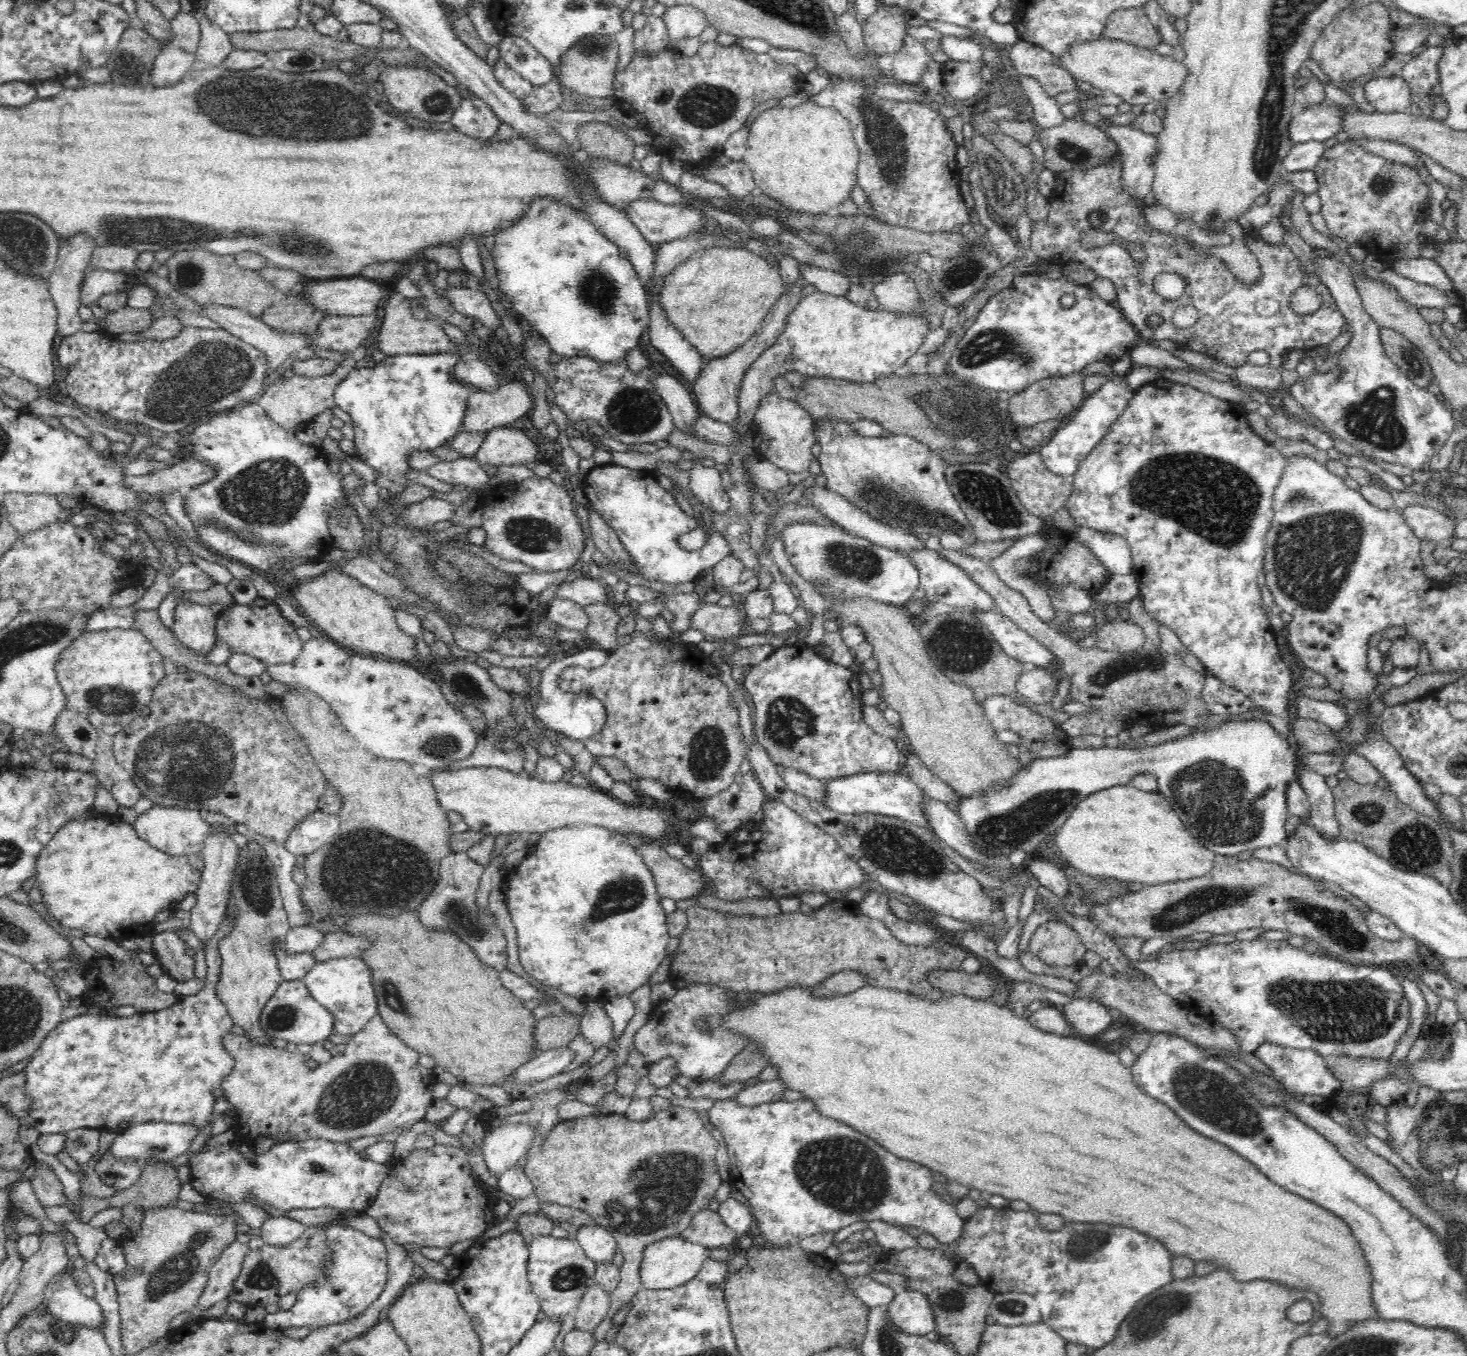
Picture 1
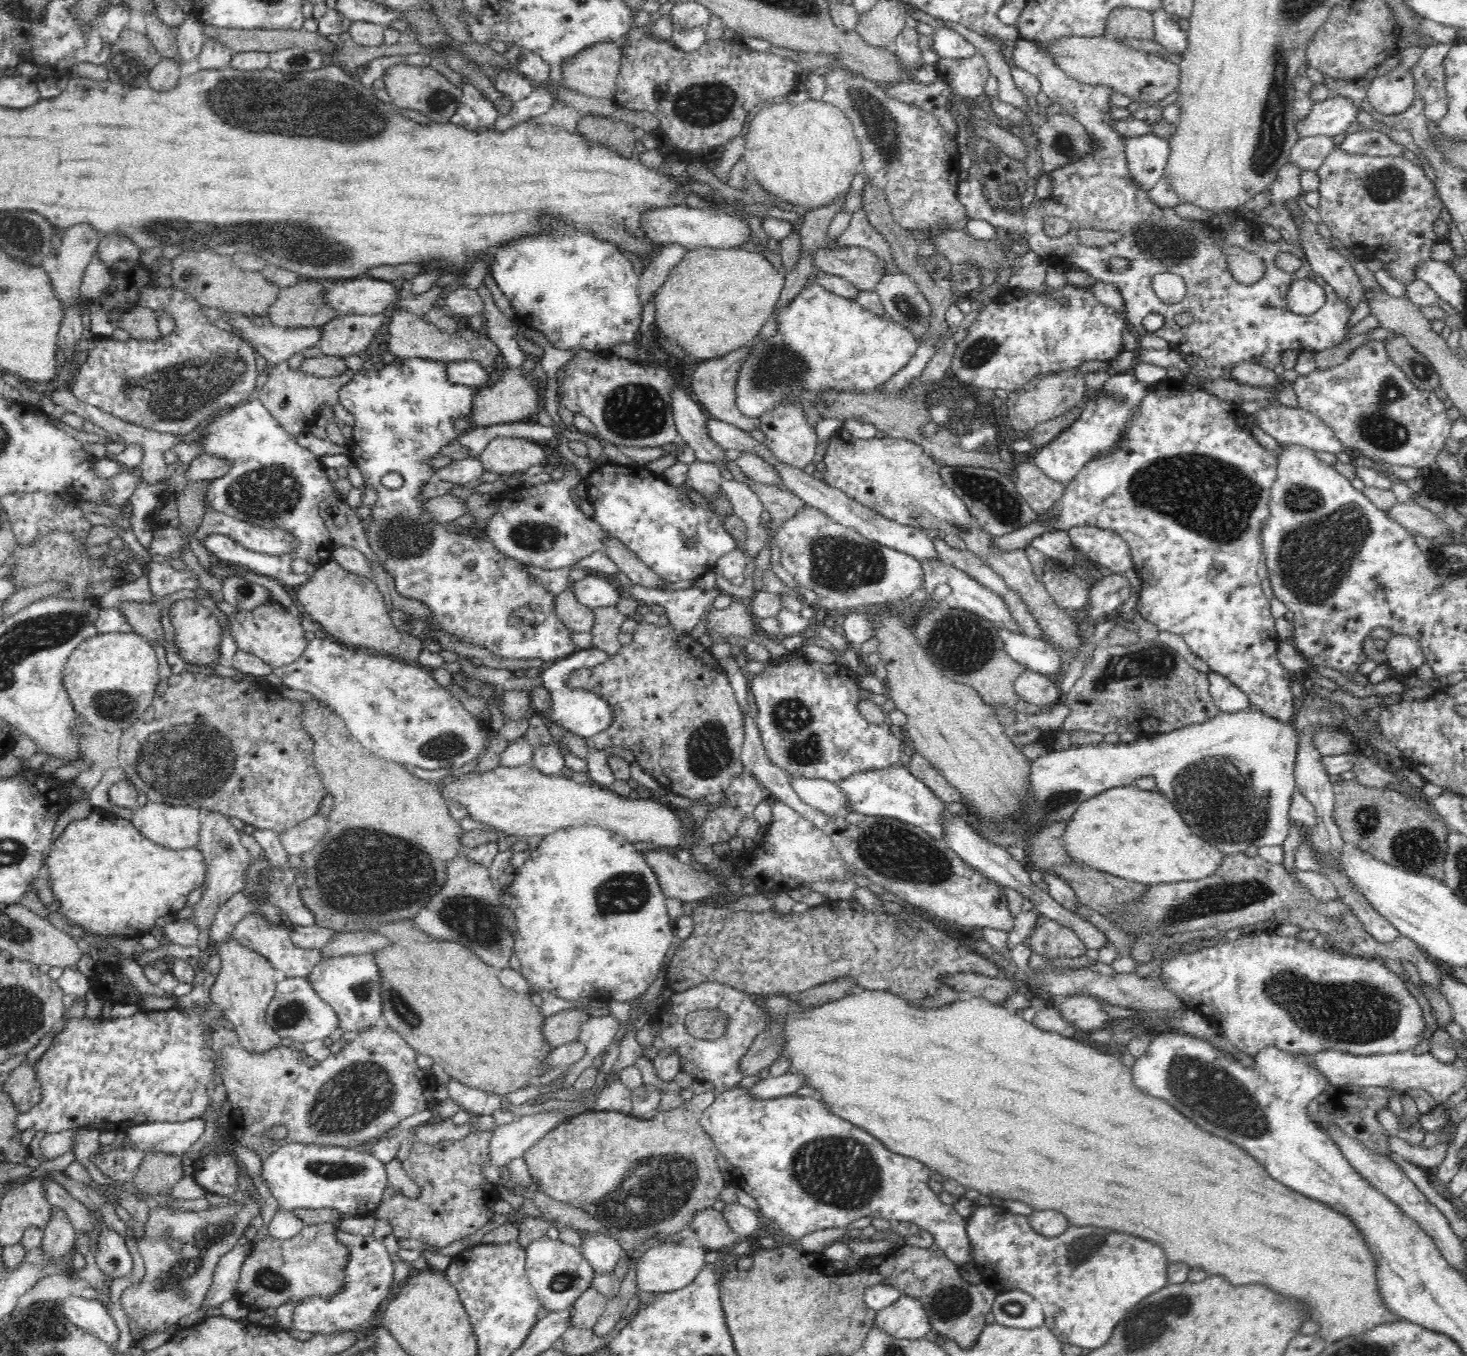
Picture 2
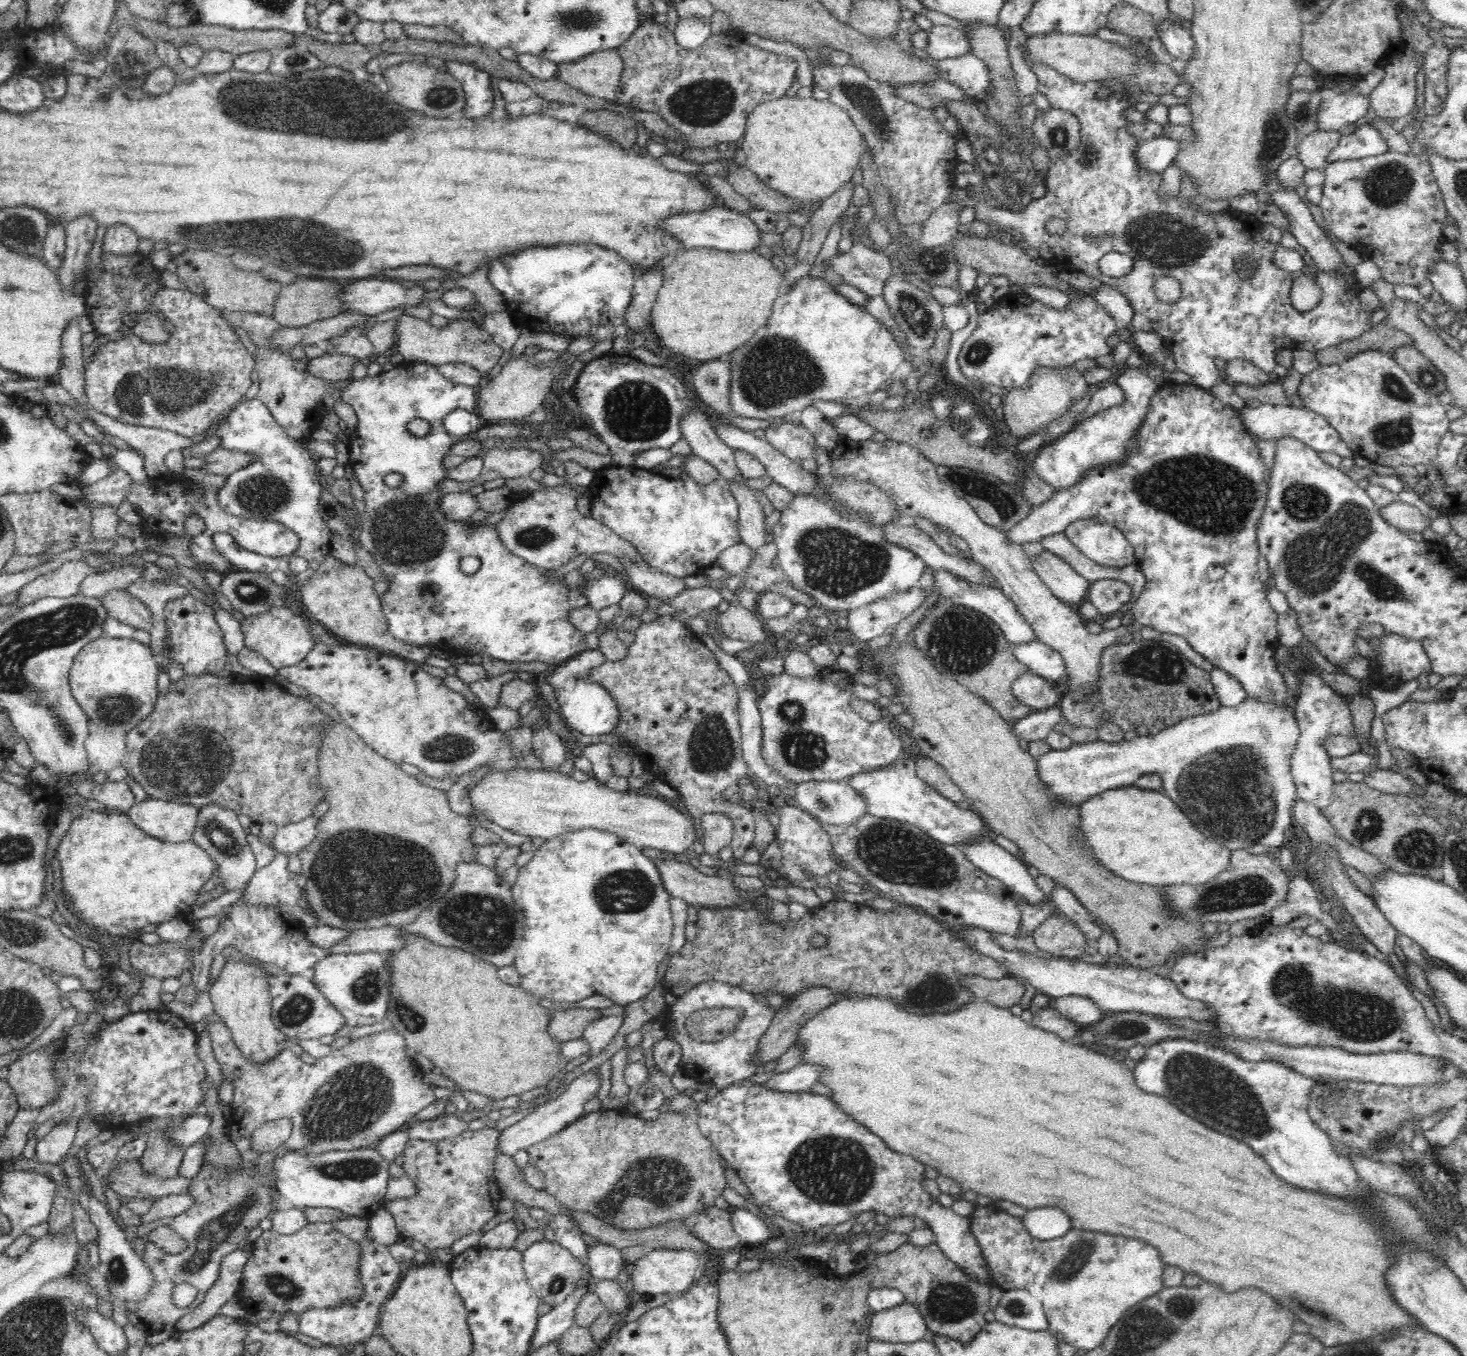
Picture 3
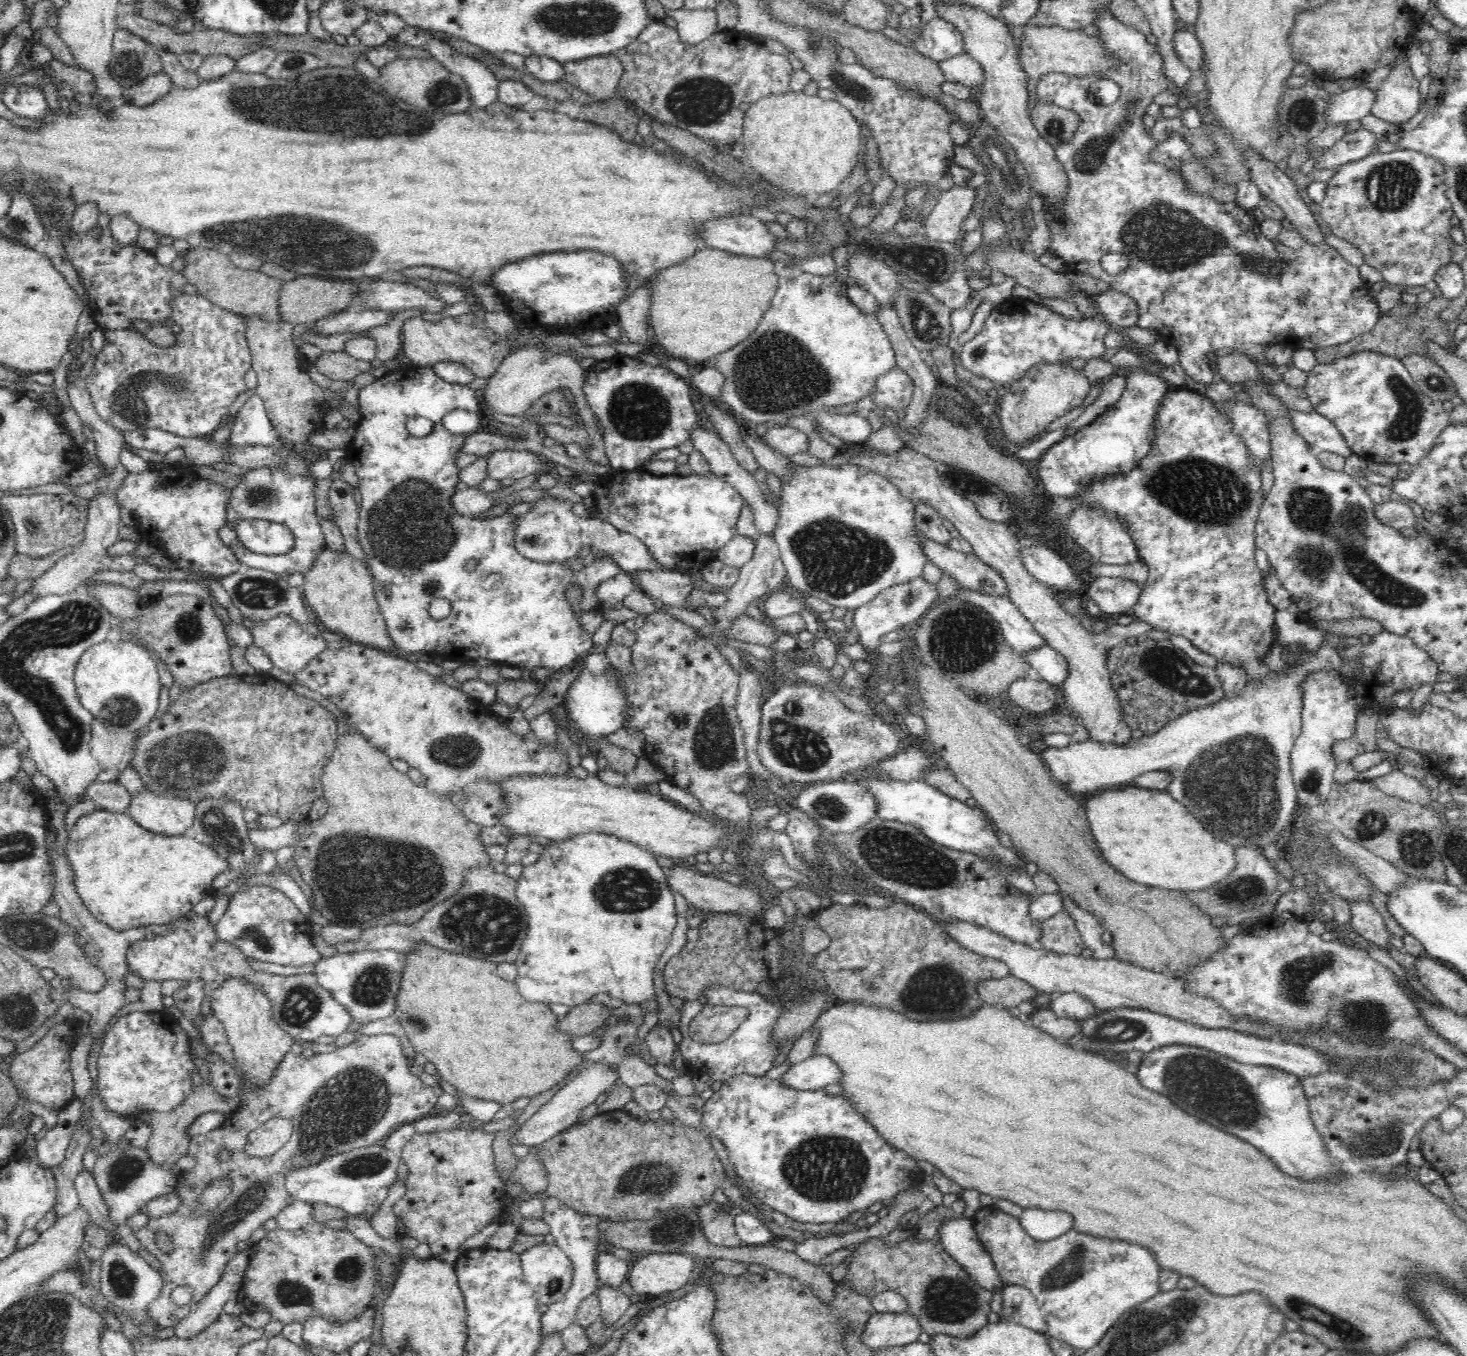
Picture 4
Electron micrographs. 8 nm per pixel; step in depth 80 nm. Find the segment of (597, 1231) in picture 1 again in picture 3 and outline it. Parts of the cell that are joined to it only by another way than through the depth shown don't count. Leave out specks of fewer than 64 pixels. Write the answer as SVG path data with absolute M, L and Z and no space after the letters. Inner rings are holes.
M591 1240L589 1242L588 1266L594 1281L616 1280L624 1272L624 1258L613 1246Z

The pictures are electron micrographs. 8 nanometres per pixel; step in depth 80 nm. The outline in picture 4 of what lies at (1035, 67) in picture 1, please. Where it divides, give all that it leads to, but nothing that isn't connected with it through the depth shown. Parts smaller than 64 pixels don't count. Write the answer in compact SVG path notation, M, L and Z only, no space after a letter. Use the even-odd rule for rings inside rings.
M1102 3L1097 9L1093 10L1093 23L1094 26L1098 26L1100 34L1098 38L1105 48L1105 54L1107 56L1114 56L1117 60L1117 65L1114 68L1107 68L1102 72L1090 73L1088 76L1069 75L1065 76L1062 73L1051 73L1045 75L1036 88L1038 91L1038 100L1044 103L1052 103L1063 108L1072 110L1078 117L1080 117L1079 127L1074 132L1074 136L1070 140L1062 140L1058 144L1058 148L1055 150L1056 157L1066 173L1068 173L1068 179L1070 179L1070 190L1068 190L1068 198L1066 198L1065 214L1067 218L1064 221L1049 220L1048 211L1046 211L1045 204L1042 205L1042 210L1046 220L1049 221L1049 229L1052 232L1052 241L1049 246L1049 252L1055 256L1062 258L1063 262L1067 266L1068 273L1073 273L1080 268L1080 272L1088 272L1095 278L1101 278L1105 282L1110 284L1110 288L1114 288L1117 291L1123 292L1132 297L1137 303L1140 312L1140 316L1137 319L1138 326L1142 328L1152 328L1158 331L1161 336L1161 340L1170 343L1178 348L1180 353L1179 364L1186 371L1186 374L1190 376L1195 382L1200 384L1210 384L1217 381L1217 376L1214 372L1214 368L1208 361L1207 355L1210 352L1215 352L1221 348L1230 348L1236 353L1251 358L1252 361L1256 361L1260 364L1267 364L1264 361L1264 355L1262 355L1263 346L1268 343L1278 343L1286 348L1291 348L1294 352L1300 350L1300 348L1309 348L1312 351L1316 351L1320 347L1333 347L1339 344L1349 343L1350 340L1359 337L1361 334L1370 332L1376 326L1378 319L1380 318L1381 311L1377 307L1376 301L1372 298L1372 292L1370 292L1371 285L1362 280L1360 276L1360 270L1358 266L1352 266L1348 263L1334 247L1328 245L1328 243L1314 244L1310 243L1306 239L1306 235L1296 227L1293 222L1289 222L1284 219L1281 222L1281 229L1279 230L1276 242L1266 237L1262 233L1260 224L1252 218L1249 212L1246 212L1244 208L1240 208L1236 202L1218 202L1214 200L1210 194L1205 192L1190 192L1190 186L1186 184L1186 178L1182 174L1174 174L1166 163L1162 161L1154 161L1153 153L1159 146L1158 140L1154 140L1150 136L1148 127L1144 126L1144 116L1148 113L1148 108L1154 103L1154 98L1162 92L1169 90L1169 80L1167 80L1164 63L1156 47L1148 43L1146 35L1136 27L1128 25L1128 23L1122 23L1118 17L1114 16L1114 13L1110 11L1108 3ZM1100 79L1110 79L1116 82L1121 87L1121 94L1119 99L1111 106L1103 106L1095 103L1091 103L1089 100L1089 87L1095 81ZM1276 244L1282 244L1282 246L1288 246L1294 250L1294 260L1291 264L1288 264L1286 260L1280 258L1280 252L1276 250ZM1106 254L1123 254L1128 258L1128 266L1122 271L1116 274L1110 273L1102 267L1102 258Z

